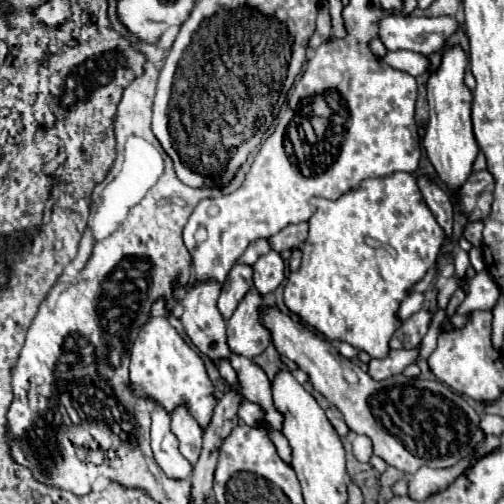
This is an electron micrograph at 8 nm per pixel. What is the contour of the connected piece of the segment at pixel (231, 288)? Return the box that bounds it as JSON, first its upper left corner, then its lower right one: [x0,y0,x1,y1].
[218,263,254,319]

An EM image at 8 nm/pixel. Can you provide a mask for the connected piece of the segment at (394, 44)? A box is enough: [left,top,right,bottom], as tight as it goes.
[380,15,460,55]

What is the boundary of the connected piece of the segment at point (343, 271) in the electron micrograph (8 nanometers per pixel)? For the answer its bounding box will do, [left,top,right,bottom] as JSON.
[284,173,444,357]

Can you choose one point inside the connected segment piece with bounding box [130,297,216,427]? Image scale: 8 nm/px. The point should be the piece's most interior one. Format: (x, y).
(163, 367)

